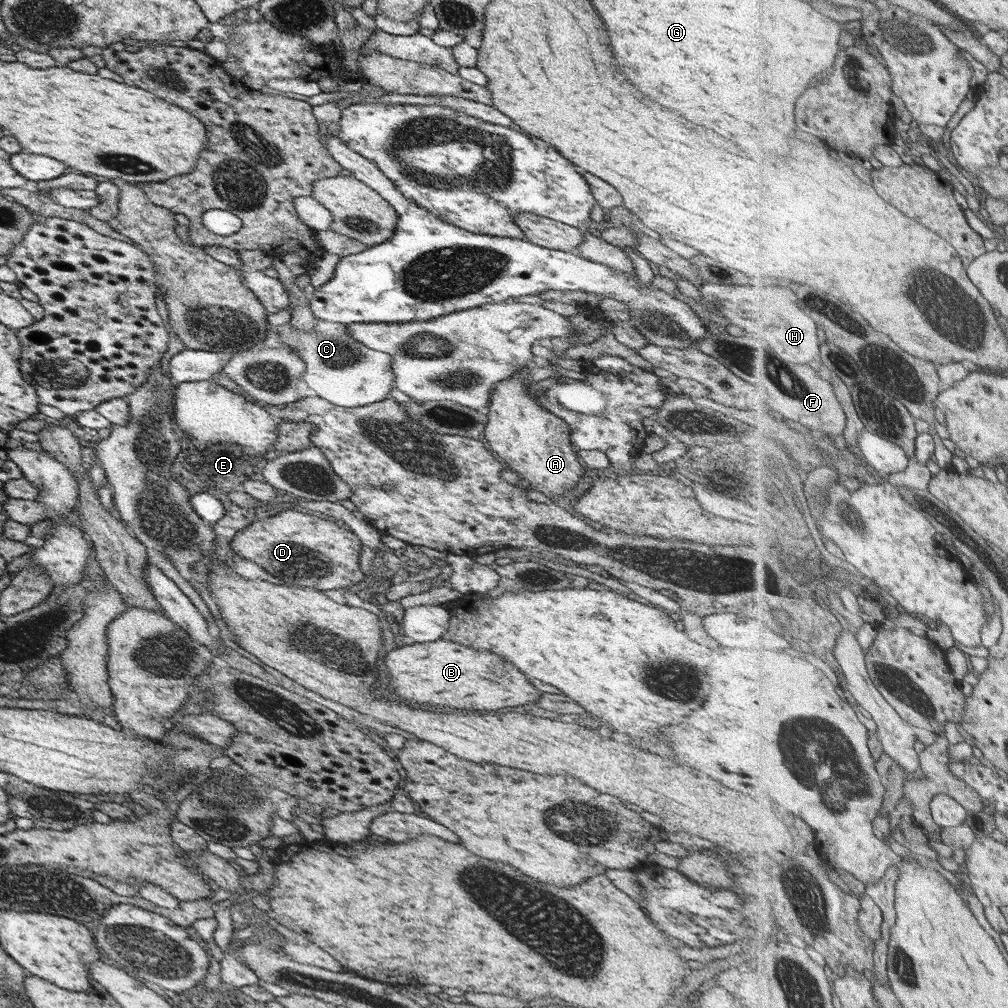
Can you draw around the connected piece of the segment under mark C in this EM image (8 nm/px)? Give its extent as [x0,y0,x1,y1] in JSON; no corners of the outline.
[269,317,394,408]

